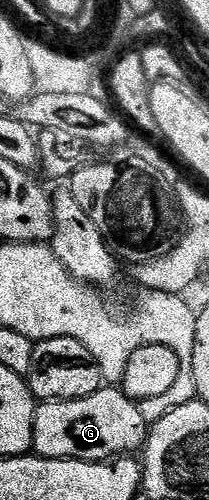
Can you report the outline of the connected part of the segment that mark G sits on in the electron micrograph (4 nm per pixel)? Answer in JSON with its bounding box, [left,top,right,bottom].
[33,385,147,463]

